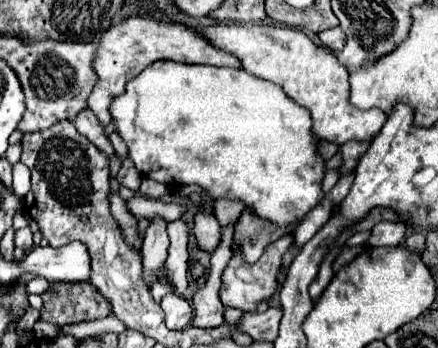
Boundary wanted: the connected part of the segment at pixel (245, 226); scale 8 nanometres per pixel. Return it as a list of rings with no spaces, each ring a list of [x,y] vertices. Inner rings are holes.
[[[242,214],[236,228],[232,246],[240,246],[240,256],[246,264],[258,262],[264,248],[278,240],[284,234],[290,234],[292,230],[276,230],[276,226],[268,226],[268,222],[260,222],[258,218],[252,218],[252,214]]]

